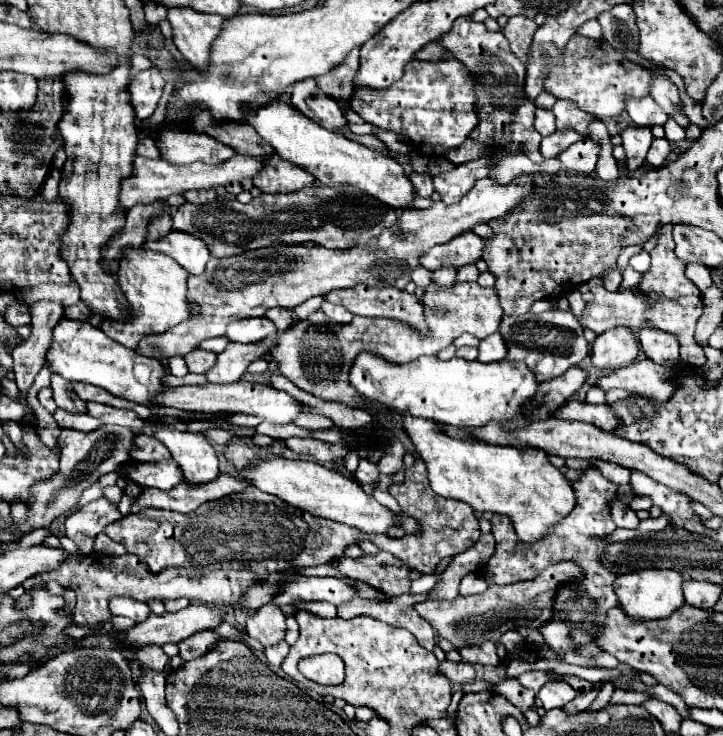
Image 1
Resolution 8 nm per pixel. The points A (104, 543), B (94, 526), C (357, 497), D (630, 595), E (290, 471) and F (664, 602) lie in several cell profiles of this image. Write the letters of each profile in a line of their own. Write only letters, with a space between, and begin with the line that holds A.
A
B
C E
D F

